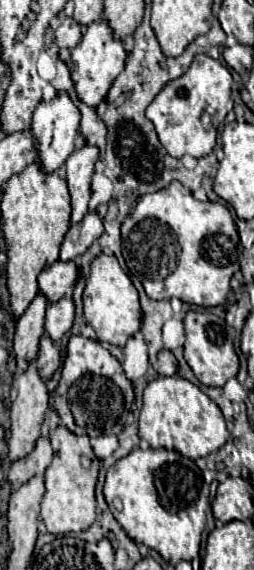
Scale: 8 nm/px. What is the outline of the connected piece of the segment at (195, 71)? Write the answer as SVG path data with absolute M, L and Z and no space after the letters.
M198 54L186 74L168 82L152 104L146 108L146 116L154 122L158 138L170 156L182 158L190 154L194 158L208 156L216 146L218 126L226 118L234 104L230 99L232 74L218 60L208 54Z

